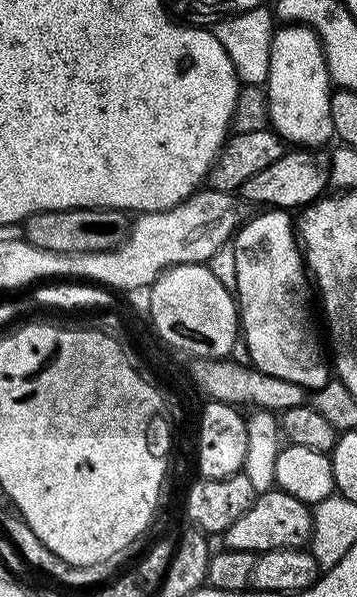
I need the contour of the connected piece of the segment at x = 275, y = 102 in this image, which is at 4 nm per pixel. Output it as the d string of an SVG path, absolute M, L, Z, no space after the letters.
M285 24L274 29L267 93L269 126L284 142L297 148L321 148L334 141L329 69L319 36L310 26Z

